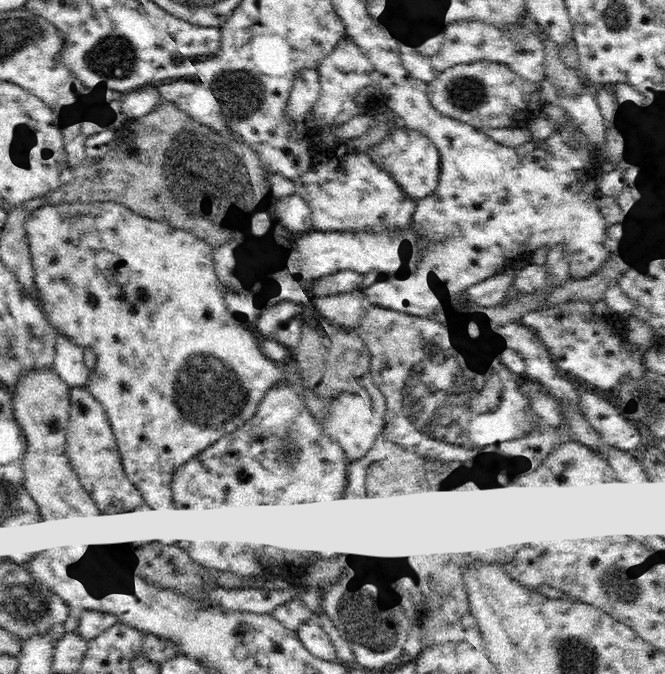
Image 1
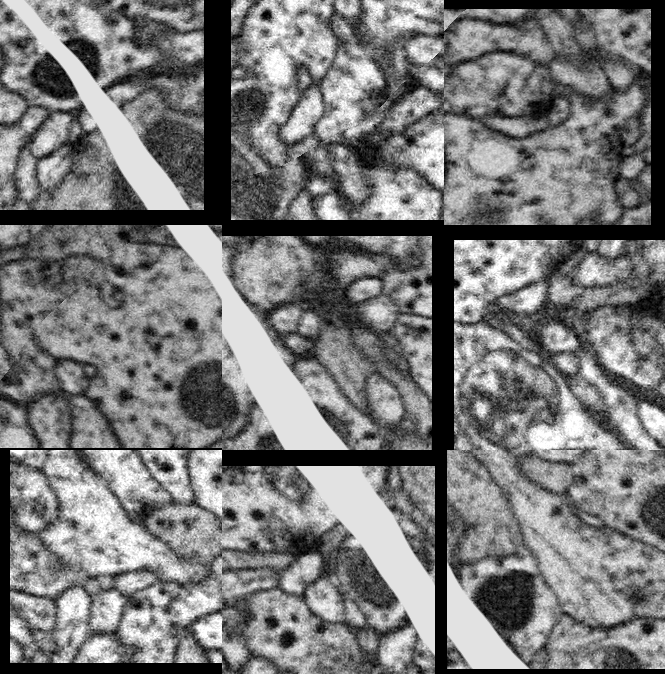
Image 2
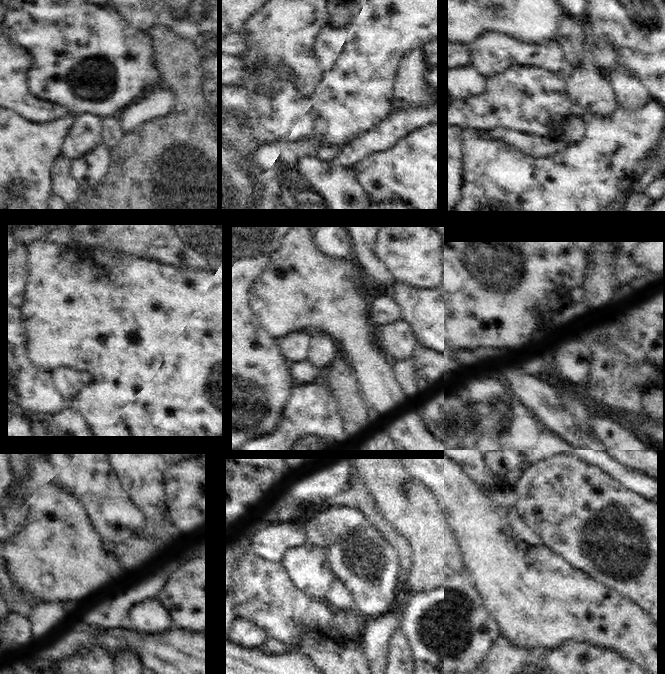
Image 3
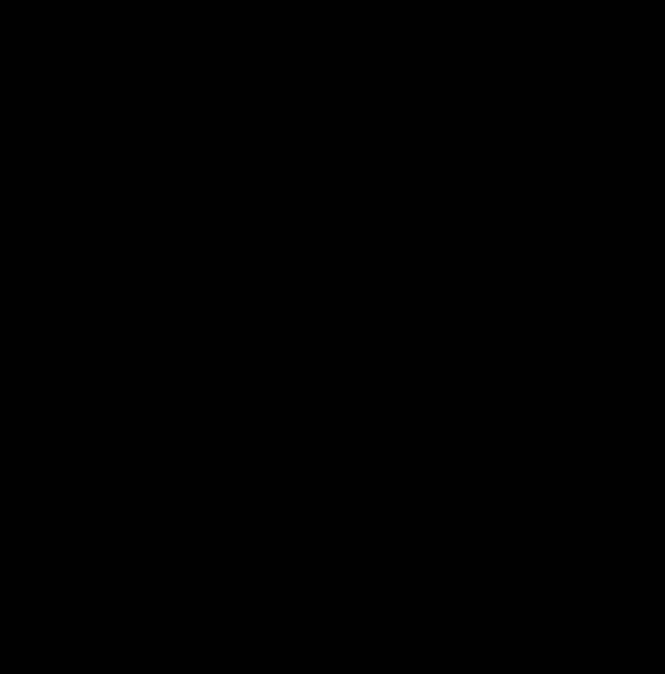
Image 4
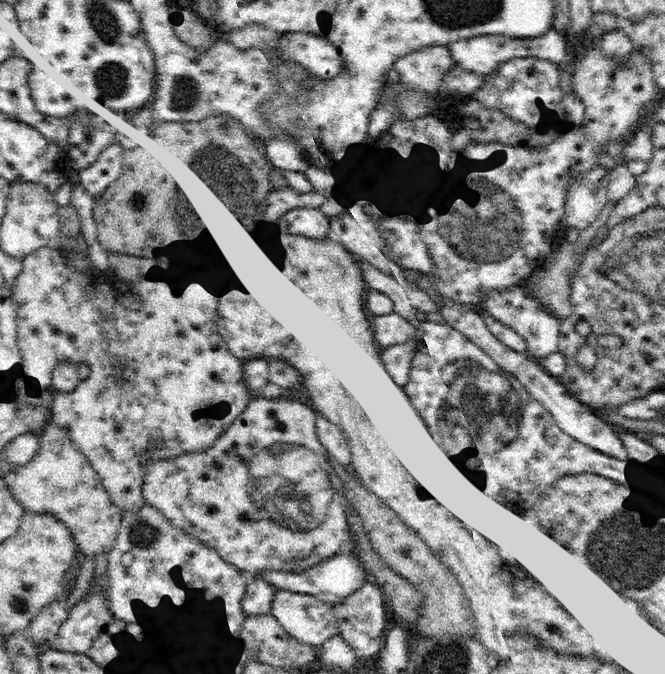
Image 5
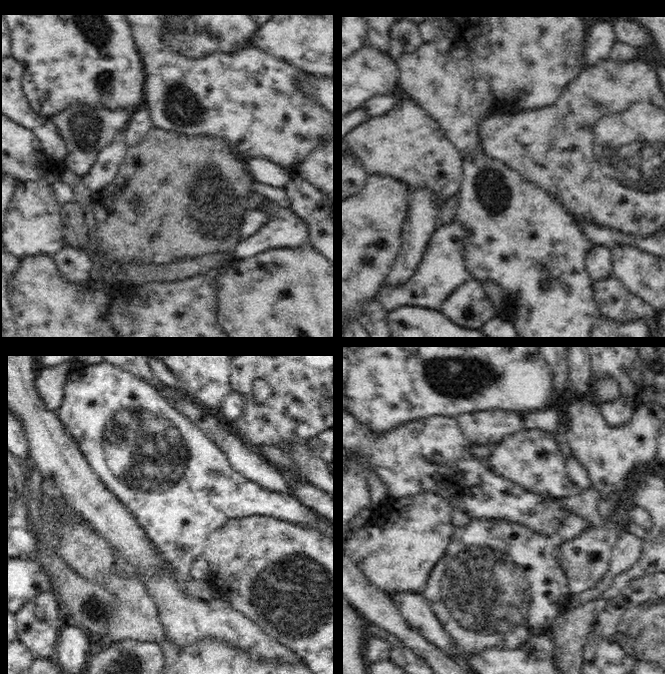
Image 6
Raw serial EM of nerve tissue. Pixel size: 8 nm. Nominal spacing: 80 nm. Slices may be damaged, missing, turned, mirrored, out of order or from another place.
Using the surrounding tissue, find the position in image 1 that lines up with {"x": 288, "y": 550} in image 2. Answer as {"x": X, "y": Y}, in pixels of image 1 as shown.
{"x": 281, "y": 578}

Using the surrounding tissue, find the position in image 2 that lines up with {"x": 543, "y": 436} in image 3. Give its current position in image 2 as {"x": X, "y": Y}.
{"x": 593, "y": 428}

